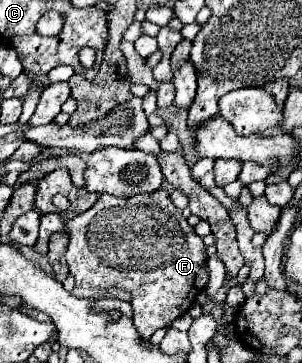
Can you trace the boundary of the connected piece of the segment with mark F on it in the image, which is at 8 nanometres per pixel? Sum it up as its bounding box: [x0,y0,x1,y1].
[64,189,208,339]

